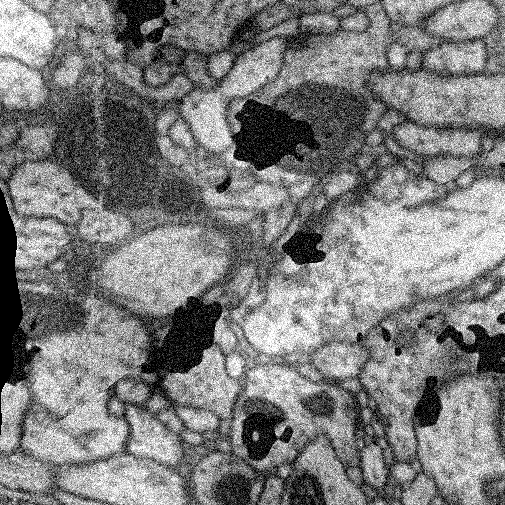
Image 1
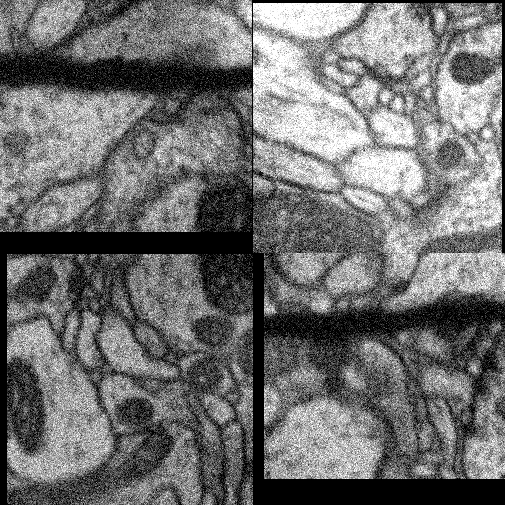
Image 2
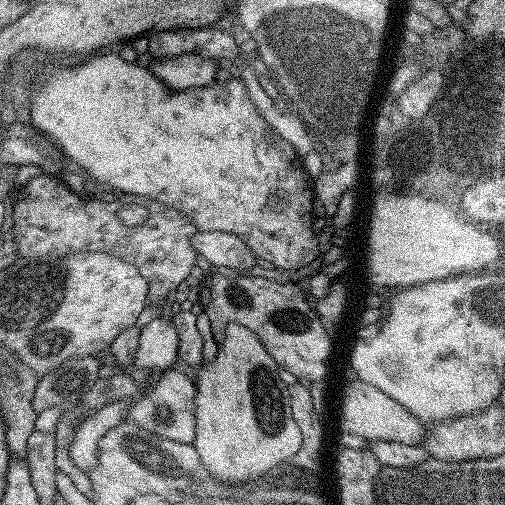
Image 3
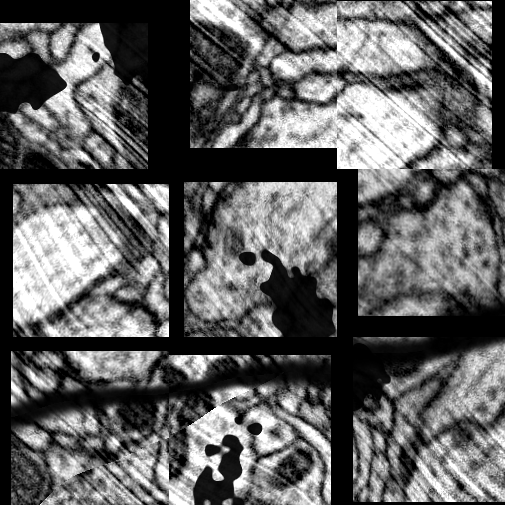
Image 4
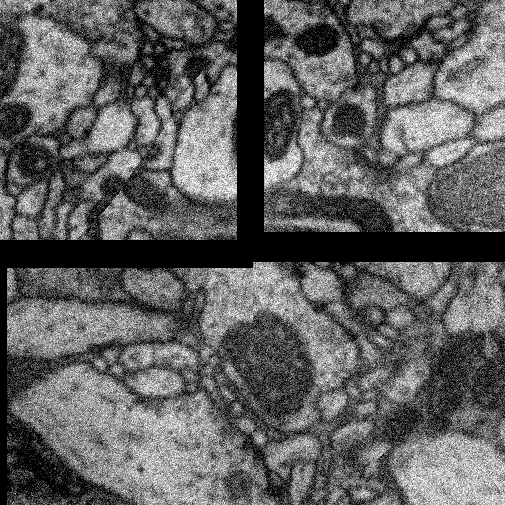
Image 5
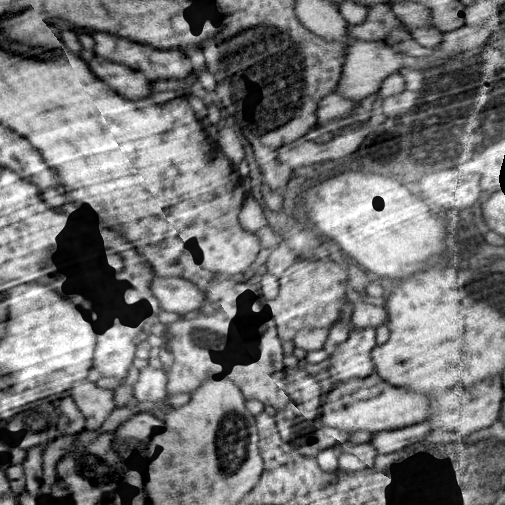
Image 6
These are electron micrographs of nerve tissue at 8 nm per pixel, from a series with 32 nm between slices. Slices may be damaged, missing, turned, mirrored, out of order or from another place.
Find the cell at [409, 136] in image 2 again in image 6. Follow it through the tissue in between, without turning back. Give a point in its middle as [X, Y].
[353, 359]

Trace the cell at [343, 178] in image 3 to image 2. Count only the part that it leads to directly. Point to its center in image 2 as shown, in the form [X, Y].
[456, 387]

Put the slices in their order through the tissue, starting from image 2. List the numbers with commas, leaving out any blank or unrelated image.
2, 5, 3, 4, 1, 6

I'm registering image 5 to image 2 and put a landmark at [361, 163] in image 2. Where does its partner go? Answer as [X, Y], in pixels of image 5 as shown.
[445, 117]

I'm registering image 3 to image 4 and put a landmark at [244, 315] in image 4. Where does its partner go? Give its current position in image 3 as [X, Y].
[247, 250]

